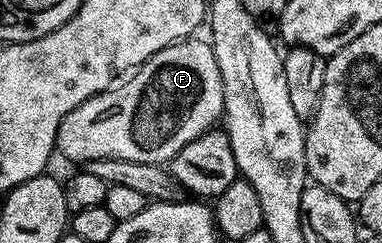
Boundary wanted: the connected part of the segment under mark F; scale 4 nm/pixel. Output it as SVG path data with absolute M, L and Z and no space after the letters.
M190 37L152 55L120 85L71 109L59 125L56 150L77 163L73 165L93 159L165 165L189 142L216 128L224 113L219 61L204 38Z

